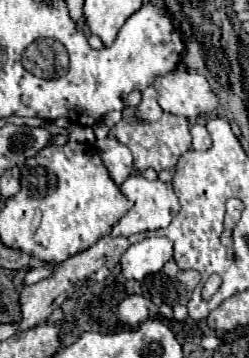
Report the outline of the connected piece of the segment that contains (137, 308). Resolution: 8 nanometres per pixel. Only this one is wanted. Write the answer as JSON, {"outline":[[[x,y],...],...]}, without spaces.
{"outline":[[[129,295],[119,303],[119,319],[125,325],[137,327],[137,325],[141,325],[141,321],[157,319],[157,317],[159,317],[157,305],[141,295]]]}

